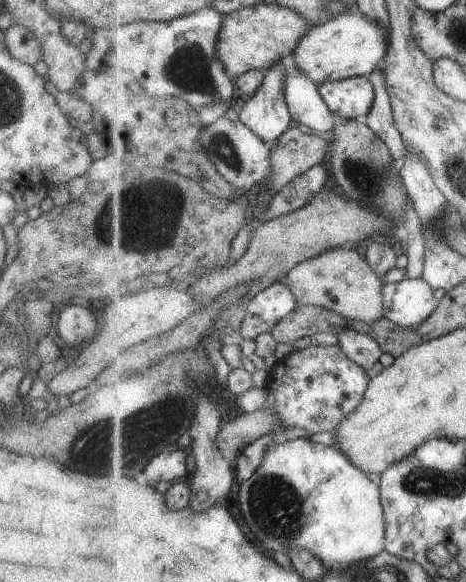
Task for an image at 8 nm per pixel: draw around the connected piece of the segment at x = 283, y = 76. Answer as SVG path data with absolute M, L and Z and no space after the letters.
M281 59L267 70L263 87L246 102L240 119L267 143L279 139L293 123L287 103L287 73L290 60Z

